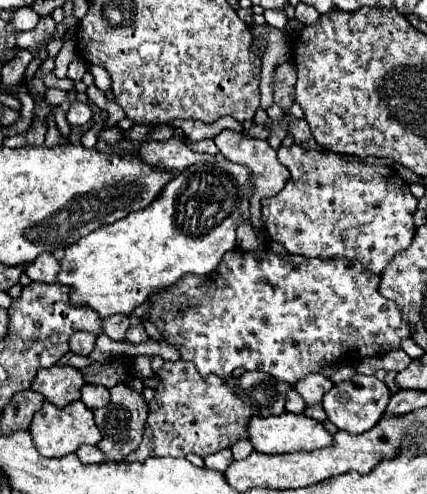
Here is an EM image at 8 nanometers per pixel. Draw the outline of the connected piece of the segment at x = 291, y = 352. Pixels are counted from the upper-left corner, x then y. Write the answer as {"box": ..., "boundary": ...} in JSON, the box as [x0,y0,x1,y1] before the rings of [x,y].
{"box":[148,247,410,385],"boundary":[[[262,247],[262,249],[256,249],[256,251],[232,249],[232,251],[228,251],[228,255],[224,255],[224,263],[220,263],[220,267],[216,267],[216,271],[212,271],[212,275],[206,275],[204,279],[200,279],[196,275],[184,275],[184,279],[180,279],[172,287],[164,287],[160,291],[154,291],[148,297],[148,301],[152,305],[150,311],[148,311],[148,321],[154,323],[160,329],[164,341],[168,341],[170,345],[174,345],[180,351],[180,357],[184,361],[192,361],[196,365],[200,375],[216,373],[216,375],[228,377],[228,375],[232,375],[232,371],[236,367],[244,367],[248,371],[256,369],[256,371],[270,373],[276,379],[284,379],[284,381],[294,385],[296,381],[304,379],[306,375],[316,373],[322,367],[336,363],[336,359],[340,359],[344,353],[356,351],[362,357],[374,357],[378,353],[402,349],[400,341],[410,337],[410,325],[402,319],[400,307],[380,295],[378,285],[380,285],[380,275],[364,269],[358,261],[352,261],[352,259],[340,259],[340,257],[338,259],[306,259],[306,257],[300,257],[300,255],[278,255],[268,247]]]}

